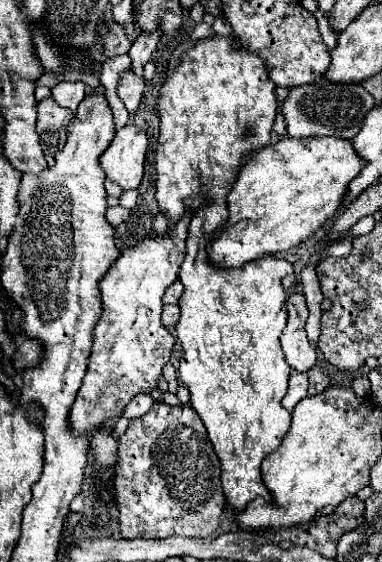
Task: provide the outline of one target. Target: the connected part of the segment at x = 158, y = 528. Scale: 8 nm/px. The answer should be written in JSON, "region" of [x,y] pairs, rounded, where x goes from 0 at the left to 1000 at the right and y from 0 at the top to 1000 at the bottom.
{"region":[[[403,722],[356,747],[309,783],[298,890],[314,907],[319,957],[429,961],[445,954],[545,957],[576,932],[592,886],[576,858],[576,819],[545,769],[497,726]]]}

